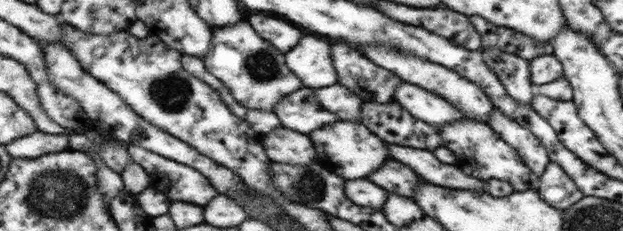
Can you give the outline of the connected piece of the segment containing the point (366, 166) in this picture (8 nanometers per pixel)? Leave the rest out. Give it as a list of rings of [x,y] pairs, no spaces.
[[[339,121],[325,128],[316,130],[309,137],[315,143],[318,163],[331,173],[341,175],[345,179],[363,179],[375,173],[387,159],[391,159],[387,142],[377,134],[373,134],[367,126],[351,121]]]

